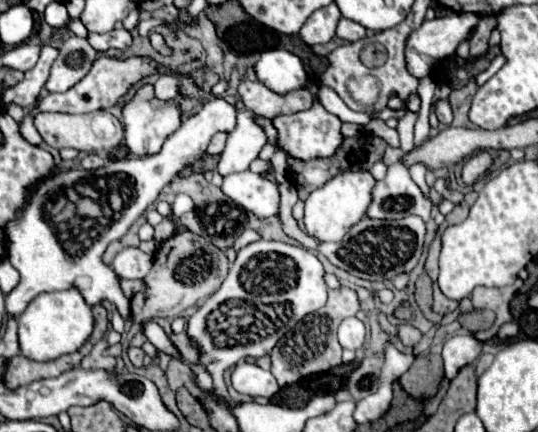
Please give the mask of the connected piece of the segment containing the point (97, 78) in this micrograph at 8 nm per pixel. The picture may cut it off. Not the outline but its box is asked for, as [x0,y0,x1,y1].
[19,56,157,145]

